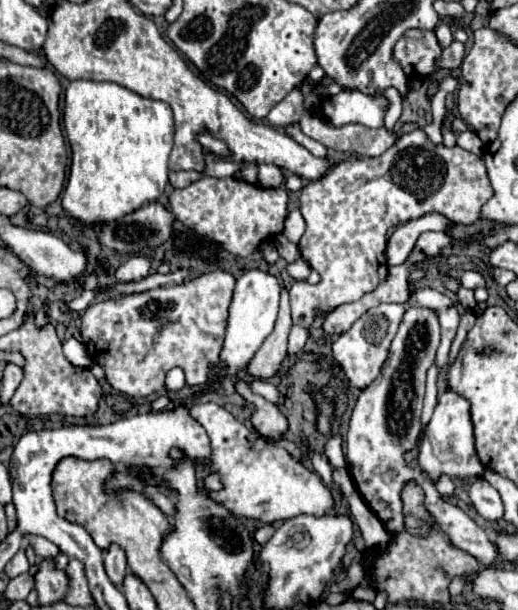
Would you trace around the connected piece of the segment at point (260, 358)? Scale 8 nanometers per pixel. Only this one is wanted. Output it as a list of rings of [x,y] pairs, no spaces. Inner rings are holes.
[[[287,289],[281,291],[281,305],[279,305],[279,317],[275,323],[273,333],[265,339],[261,349],[251,359],[247,373],[251,377],[273,377],[281,365],[281,361],[287,355],[287,337],[291,329],[291,311],[289,311],[289,293]]]

